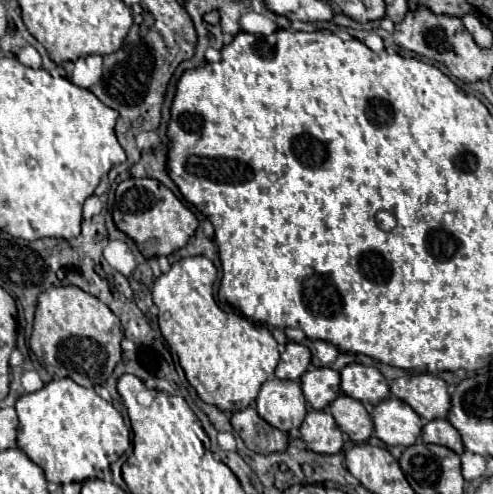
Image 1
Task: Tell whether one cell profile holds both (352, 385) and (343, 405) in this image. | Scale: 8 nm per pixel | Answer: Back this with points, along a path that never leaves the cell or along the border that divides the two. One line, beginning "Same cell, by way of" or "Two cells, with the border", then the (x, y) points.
Two cells, with the border (342, 392), (369, 407)

